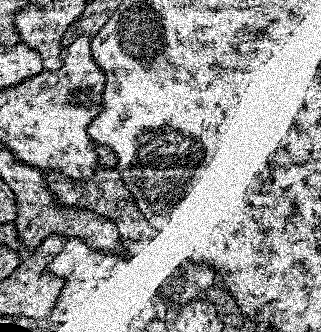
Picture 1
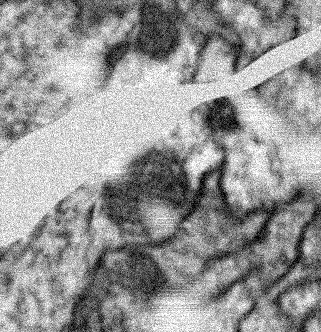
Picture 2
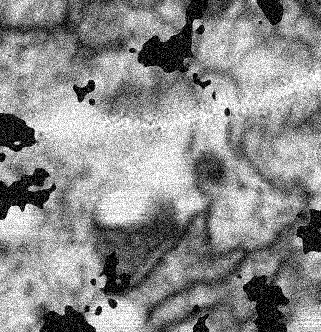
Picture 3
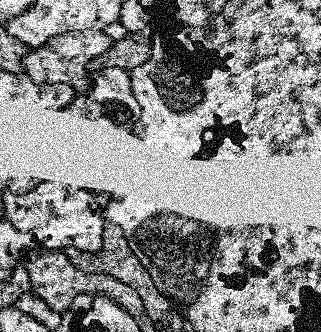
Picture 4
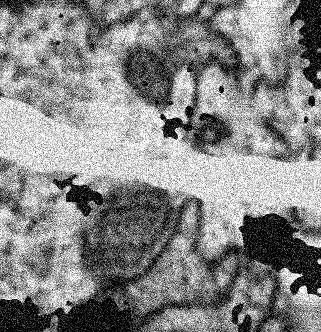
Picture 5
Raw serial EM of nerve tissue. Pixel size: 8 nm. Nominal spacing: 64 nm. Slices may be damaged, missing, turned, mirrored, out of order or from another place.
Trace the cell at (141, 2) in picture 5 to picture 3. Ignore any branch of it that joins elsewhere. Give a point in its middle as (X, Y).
(102, 19)

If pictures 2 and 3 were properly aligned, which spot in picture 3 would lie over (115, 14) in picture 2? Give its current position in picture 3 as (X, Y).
(116, 42)

